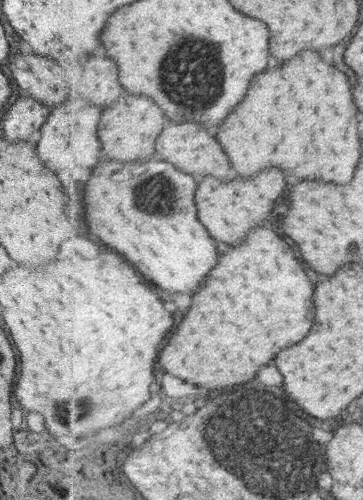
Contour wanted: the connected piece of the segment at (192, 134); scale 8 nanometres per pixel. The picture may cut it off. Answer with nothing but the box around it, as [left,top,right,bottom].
[157,122,233,181]

